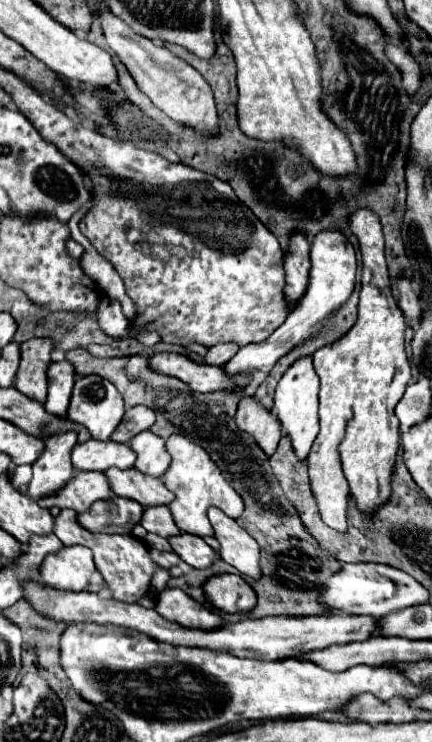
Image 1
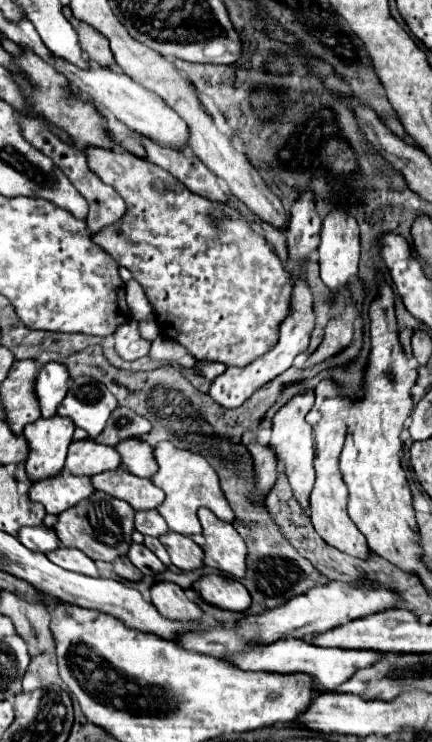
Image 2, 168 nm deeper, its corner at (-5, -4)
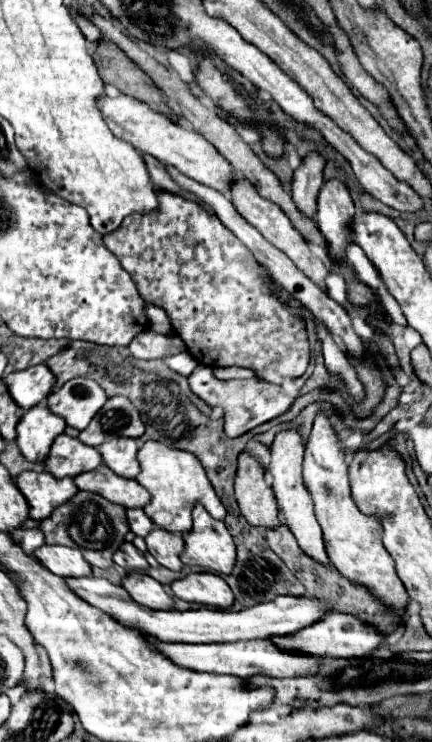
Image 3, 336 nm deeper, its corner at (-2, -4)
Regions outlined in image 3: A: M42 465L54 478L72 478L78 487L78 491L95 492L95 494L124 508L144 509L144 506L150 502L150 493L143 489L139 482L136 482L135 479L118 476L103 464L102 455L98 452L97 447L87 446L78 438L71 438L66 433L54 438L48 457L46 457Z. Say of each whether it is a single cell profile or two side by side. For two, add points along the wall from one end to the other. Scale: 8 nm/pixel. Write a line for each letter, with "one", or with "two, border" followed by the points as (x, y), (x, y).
A: two, border (102, 464), (100, 463), (91, 470), (78, 473), (72, 478)

